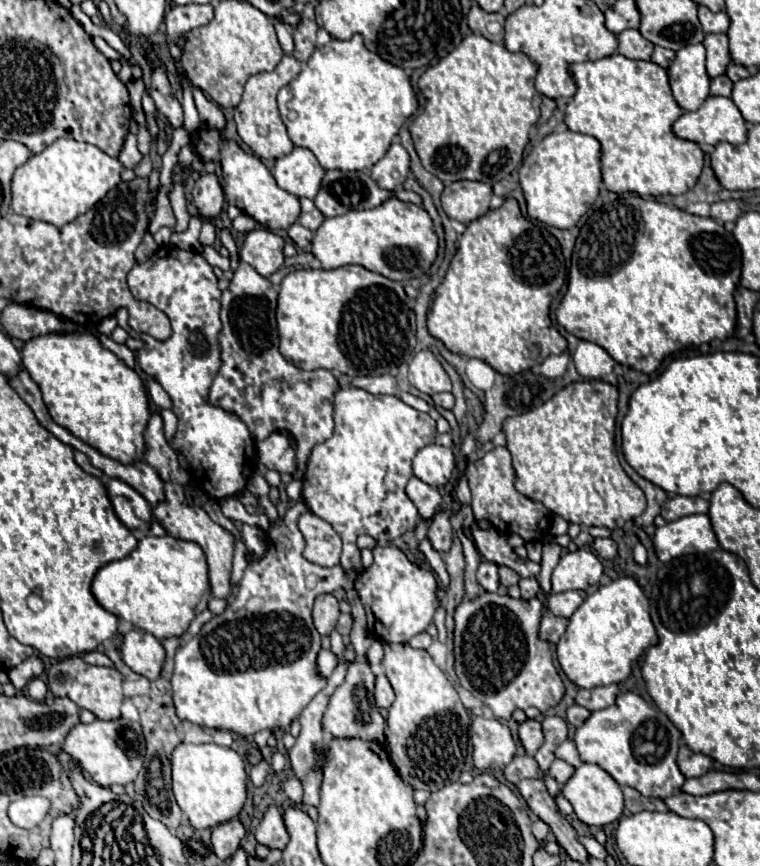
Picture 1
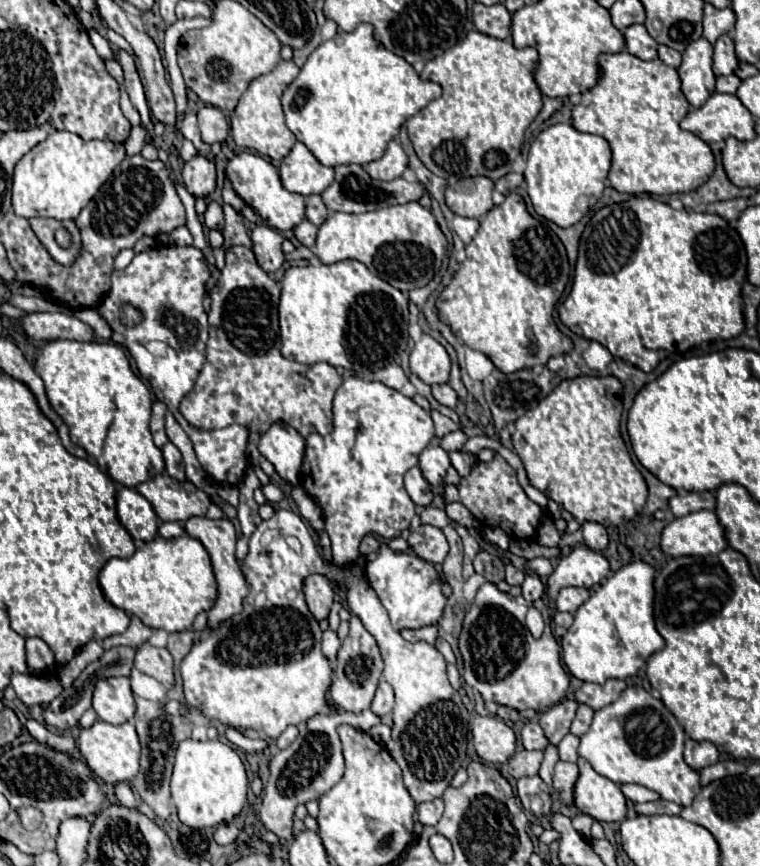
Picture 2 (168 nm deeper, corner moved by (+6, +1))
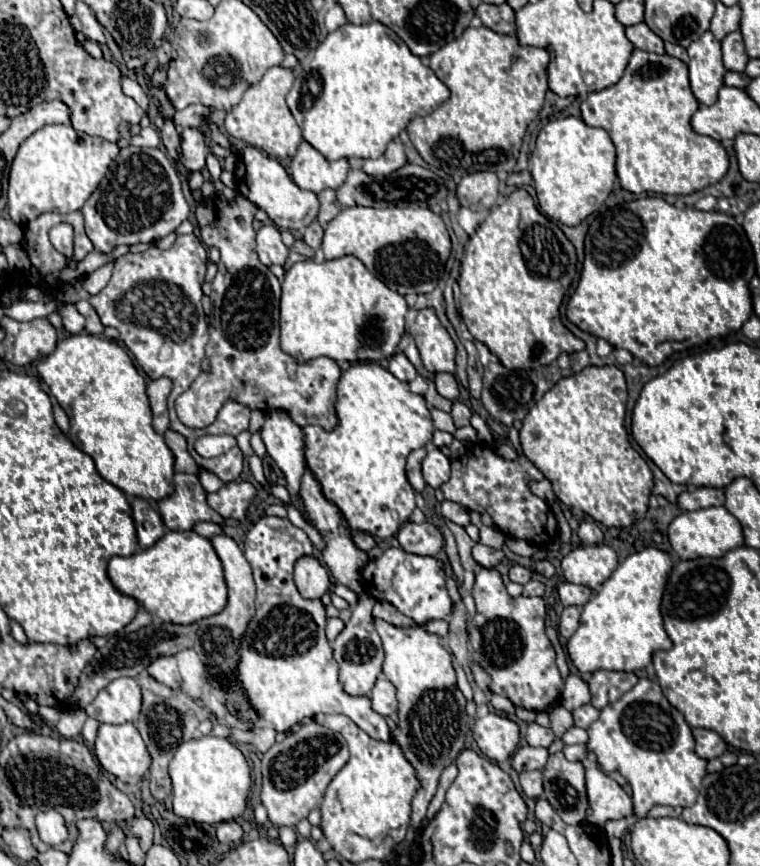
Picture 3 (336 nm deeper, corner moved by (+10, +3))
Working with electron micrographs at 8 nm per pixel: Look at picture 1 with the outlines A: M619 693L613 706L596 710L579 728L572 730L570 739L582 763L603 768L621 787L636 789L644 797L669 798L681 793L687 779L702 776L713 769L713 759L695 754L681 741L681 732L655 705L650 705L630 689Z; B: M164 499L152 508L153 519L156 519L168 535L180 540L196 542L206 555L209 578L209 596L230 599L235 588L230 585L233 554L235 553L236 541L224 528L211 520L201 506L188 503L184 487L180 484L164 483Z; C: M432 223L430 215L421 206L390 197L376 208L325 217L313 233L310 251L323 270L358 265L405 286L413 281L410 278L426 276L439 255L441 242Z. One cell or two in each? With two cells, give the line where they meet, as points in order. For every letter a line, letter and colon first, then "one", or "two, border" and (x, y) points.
A: two, border (681, 741), (678, 744), (675, 762), (679, 771), (686, 779)
B: one
C: one

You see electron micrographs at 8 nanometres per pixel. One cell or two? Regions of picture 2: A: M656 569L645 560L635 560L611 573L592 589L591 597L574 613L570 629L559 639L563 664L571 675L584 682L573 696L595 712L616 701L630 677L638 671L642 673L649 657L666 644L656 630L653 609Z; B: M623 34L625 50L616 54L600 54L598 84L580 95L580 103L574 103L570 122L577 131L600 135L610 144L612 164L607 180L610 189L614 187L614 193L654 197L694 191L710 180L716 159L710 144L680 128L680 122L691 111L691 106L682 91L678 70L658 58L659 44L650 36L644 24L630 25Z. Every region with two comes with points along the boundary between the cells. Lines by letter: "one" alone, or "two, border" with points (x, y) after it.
A: two, border (627, 680), (612, 677), (601, 683), (584, 682)
B: two, border (625, 50), (642, 59), (657, 58)

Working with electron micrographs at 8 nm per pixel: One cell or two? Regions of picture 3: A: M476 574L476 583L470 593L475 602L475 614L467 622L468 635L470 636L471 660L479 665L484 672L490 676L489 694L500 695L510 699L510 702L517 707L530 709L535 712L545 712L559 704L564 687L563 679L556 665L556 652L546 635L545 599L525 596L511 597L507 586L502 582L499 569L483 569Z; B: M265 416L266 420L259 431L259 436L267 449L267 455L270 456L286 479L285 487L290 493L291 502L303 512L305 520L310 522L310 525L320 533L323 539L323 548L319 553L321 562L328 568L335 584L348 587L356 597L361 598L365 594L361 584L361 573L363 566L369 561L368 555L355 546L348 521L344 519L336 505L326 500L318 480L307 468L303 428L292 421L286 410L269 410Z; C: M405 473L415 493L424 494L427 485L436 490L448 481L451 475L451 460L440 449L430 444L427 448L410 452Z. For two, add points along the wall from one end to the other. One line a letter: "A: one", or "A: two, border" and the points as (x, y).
A: one
B: two, border (306, 467), (301, 475), (298, 490), (302, 510)
C: two, border (427, 448), (420, 463), (423, 480), (427, 484)

